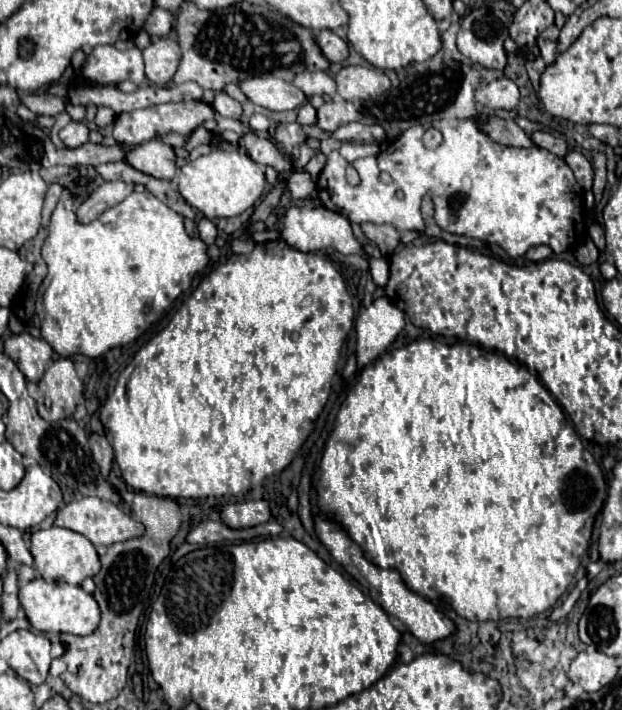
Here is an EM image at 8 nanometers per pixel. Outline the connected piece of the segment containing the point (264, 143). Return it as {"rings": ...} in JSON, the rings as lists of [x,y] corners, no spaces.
{"rings":[[[255,134],[245,136],[243,138],[243,152],[247,152],[261,166],[273,166],[275,170],[285,170],[285,172],[293,170],[289,158],[285,158],[269,138],[261,138]]]}

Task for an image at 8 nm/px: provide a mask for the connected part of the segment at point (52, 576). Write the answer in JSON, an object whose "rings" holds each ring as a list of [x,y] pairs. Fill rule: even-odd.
{"rings":[[[51,526],[47,530],[37,530],[31,536],[31,544],[29,550],[33,554],[33,566],[35,570],[41,574],[43,580],[47,582],[67,582],[67,584],[81,584],[85,578],[95,576],[101,570],[101,560],[99,554],[95,550],[95,546],[81,534],[67,530],[67,528],[59,528],[59,526]]]}

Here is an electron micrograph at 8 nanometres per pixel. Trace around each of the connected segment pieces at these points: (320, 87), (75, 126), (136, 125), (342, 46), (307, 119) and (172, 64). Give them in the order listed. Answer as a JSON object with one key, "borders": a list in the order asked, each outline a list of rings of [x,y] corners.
{"borders":[[[[301,72],[295,76],[293,84],[305,92],[305,96],[335,96],[335,80],[327,72]]],[[[71,122],[59,130],[59,138],[67,148],[79,148],[89,140],[89,130],[83,122]]],[[[203,100],[157,104],[157,106],[149,106],[149,108],[143,108],[143,110],[133,110],[133,112],[119,114],[117,120],[115,120],[113,138],[119,144],[141,144],[141,142],[147,142],[147,140],[151,140],[155,136],[165,136],[169,132],[189,136],[195,128],[199,128],[209,118],[215,118],[215,110],[213,110],[211,104],[207,104]]],[[[321,30],[317,34],[317,44],[329,62],[343,62],[349,56],[347,42],[341,40],[337,34],[333,34],[331,30]]],[[[309,102],[301,106],[297,122],[301,122],[301,124],[315,124],[315,108]]],[[[155,38],[149,48],[143,50],[145,76],[155,86],[165,86],[177,70],[181,50],[175,38]]]]}

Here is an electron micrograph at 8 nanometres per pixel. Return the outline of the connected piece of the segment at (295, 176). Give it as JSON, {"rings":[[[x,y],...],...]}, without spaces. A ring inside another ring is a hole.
{"rings":[[[303,171],[288,173],[285,175],[285,180],[287,180],[287,188],[293,199],[305,199],[315,190],[315,184],[311,182],[309,174]]]}

